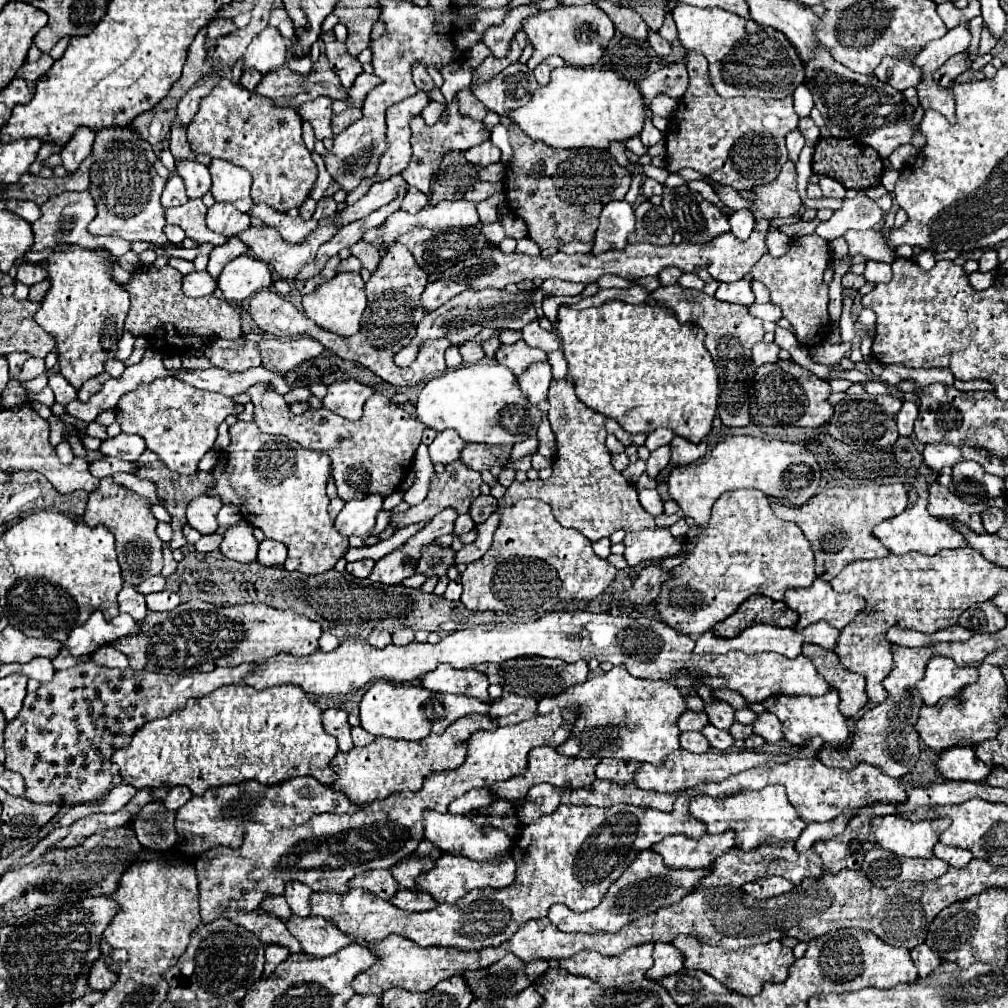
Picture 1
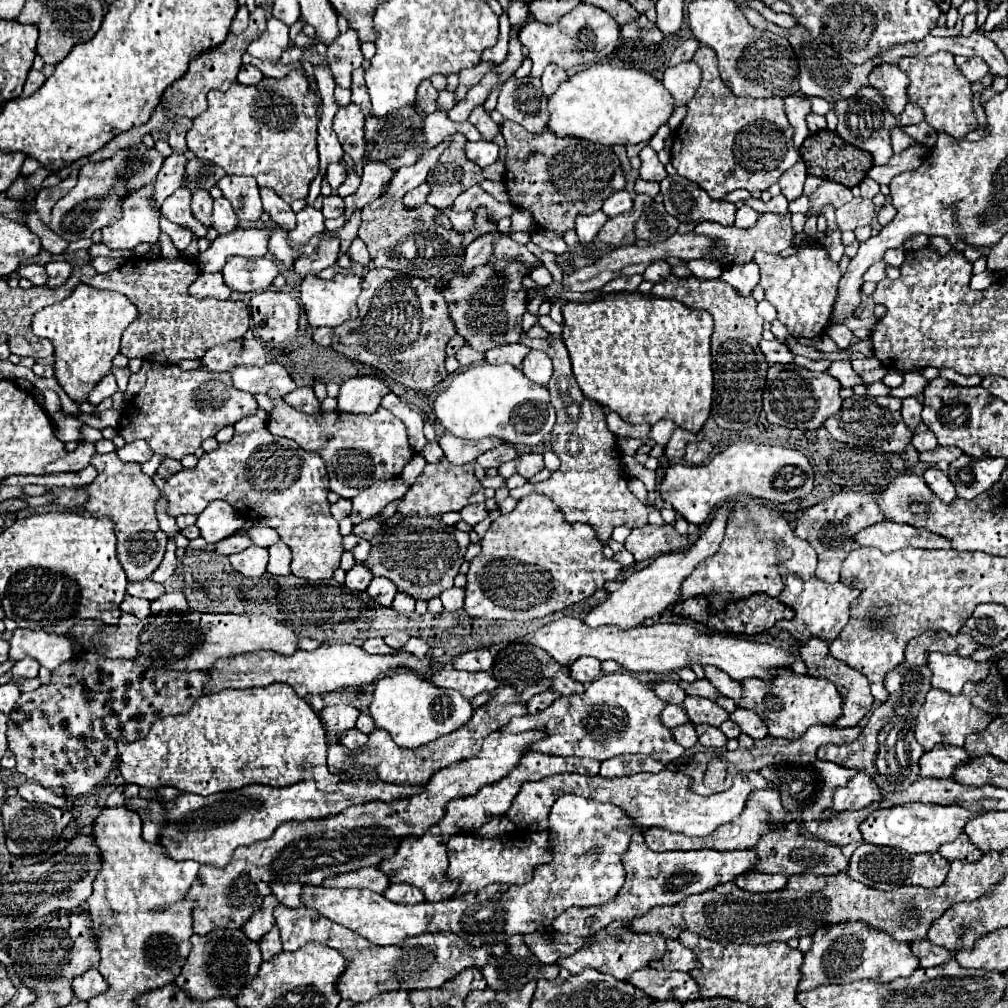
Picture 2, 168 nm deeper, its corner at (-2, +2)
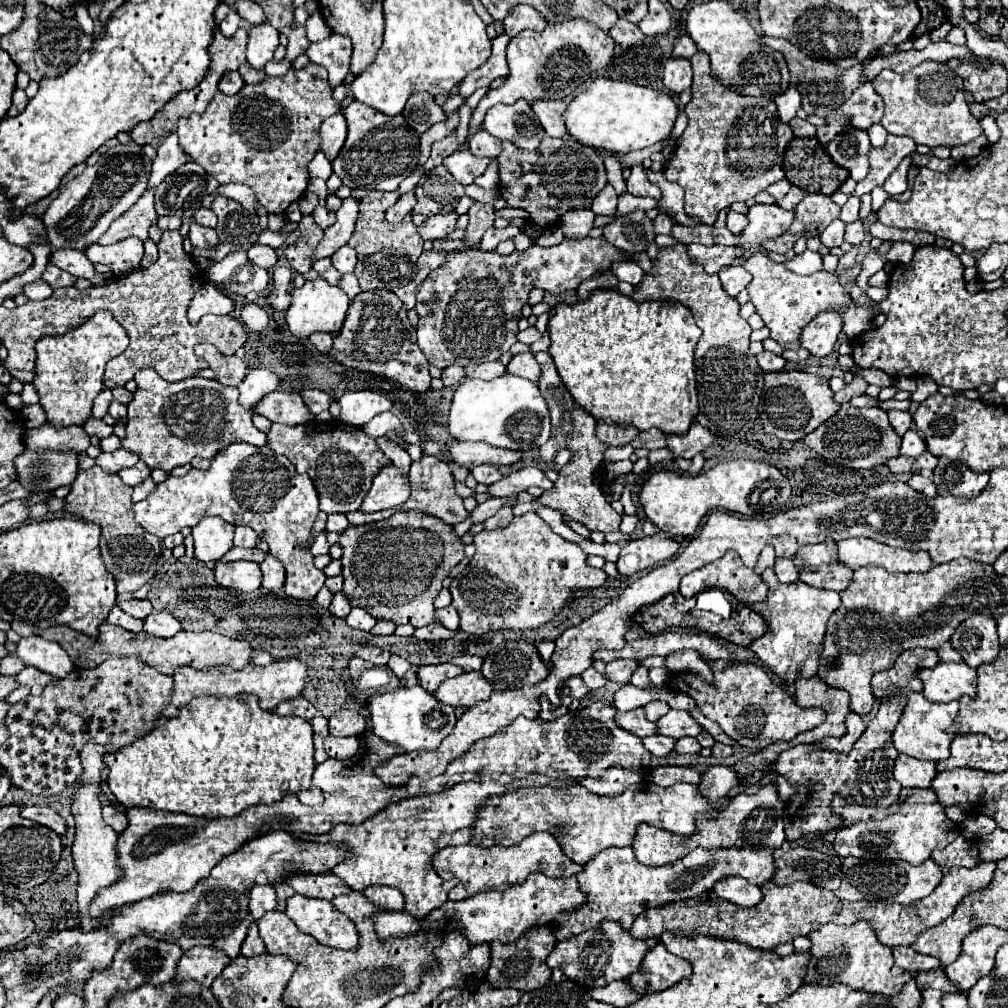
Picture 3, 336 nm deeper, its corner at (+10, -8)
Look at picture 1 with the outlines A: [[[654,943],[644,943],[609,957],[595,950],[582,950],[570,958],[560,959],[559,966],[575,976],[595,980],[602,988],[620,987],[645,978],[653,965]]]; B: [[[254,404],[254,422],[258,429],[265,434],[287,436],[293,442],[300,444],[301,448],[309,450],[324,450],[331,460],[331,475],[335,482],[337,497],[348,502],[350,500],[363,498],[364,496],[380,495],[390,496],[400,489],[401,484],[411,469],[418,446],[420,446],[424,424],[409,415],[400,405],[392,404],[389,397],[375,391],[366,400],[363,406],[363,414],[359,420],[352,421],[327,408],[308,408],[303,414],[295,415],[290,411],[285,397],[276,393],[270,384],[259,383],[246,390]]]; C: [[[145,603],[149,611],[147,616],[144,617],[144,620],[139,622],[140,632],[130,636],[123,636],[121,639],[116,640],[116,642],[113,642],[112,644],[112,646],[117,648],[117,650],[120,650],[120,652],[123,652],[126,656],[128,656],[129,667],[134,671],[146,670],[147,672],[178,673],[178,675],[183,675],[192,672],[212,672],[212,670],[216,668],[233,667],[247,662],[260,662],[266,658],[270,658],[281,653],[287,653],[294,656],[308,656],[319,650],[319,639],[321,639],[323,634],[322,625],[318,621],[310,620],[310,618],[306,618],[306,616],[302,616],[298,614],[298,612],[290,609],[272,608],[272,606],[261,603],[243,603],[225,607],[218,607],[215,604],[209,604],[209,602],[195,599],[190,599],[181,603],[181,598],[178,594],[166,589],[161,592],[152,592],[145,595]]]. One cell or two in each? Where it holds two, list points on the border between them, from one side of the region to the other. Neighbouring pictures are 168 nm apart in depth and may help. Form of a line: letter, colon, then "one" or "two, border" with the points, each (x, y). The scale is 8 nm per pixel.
A: one
B: one
C: two, border (180, 602), (168, 611), (149, 611)

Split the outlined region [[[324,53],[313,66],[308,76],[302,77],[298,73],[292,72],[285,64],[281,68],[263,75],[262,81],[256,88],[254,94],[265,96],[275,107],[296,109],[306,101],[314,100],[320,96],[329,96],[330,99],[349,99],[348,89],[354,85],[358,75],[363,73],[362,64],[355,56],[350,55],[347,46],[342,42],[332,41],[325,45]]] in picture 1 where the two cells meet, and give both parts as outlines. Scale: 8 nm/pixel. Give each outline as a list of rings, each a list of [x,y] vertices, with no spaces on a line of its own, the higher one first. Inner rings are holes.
[[[332,41],[325,45],[325,55],[330,68],[338,75],[344,88],[351,88],[358,75],[363,73],[362,64],[350,55],[342,42]]]
[[[321,53],[319,58],[312,71],[305,77],[292,72],[286,64],[281,66],[281,68],[273,70],[273,72],[269,72],[269,75],[263,75],[261,83],[254,88],[254,94],[265,96],[266,99],[275,104],[275,107],[289,107],[292,109],[296,109],[298,106],[306,103],[306,101],[314,100],[320,96],[329,96],[330,99],[339,100],[349,99],[348,89],[342,86],[338,75],[330,68],[325,53]]]

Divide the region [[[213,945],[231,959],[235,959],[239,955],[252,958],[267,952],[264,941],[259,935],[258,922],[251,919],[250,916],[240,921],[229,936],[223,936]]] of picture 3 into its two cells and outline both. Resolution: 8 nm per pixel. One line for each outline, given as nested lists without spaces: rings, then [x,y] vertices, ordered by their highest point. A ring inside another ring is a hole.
[[[250,916],[240,921],[240,924],[237,925],[237,928],[229,936],[223,936],[216,940],[216,943],[213,944],[214,947],[223,951],[231,959],[237,958],[241,955],[242,944],[252,923],[254,923],[254,920]]]
[[[254,921],[250,929],[248,929],[248,933],[242,944],[241,956],[252,958],[253,956],[260,956],[260,954],[264,954],[264,952],[267,951],[264,941],[262,941],[259,935],[259,925],[257,921]]]

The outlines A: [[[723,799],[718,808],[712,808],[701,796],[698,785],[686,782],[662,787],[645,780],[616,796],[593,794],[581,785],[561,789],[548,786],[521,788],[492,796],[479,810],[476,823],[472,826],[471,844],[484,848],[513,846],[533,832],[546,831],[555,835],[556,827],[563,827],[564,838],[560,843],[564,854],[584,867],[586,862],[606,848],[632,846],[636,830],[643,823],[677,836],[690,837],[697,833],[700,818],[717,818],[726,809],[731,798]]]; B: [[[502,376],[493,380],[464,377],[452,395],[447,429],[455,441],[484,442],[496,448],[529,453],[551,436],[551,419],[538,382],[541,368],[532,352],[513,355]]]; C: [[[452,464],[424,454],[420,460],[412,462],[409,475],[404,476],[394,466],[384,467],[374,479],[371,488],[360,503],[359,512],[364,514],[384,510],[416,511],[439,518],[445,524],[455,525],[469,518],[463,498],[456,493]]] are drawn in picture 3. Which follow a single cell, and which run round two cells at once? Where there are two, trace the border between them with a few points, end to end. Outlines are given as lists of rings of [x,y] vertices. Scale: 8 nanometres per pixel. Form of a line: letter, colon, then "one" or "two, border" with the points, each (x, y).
A: one
B: two, border (507, 372), (522, 377), (536, 383)
C: two, border (409, 475), (409, 495), (398, 508)

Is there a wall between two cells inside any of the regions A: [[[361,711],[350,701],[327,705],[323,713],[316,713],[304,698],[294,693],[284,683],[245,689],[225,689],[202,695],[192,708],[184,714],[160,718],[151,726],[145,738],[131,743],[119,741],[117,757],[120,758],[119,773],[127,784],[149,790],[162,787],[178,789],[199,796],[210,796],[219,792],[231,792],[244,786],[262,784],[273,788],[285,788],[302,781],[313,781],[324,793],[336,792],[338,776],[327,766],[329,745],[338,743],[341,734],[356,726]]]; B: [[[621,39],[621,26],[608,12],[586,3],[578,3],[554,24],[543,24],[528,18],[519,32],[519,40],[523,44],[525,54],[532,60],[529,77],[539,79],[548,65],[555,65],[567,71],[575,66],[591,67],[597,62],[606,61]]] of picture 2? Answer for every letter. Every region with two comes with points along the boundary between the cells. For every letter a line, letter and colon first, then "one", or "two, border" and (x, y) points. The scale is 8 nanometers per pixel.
A: two, border (319, 713), (326, 732), (326, 741), (329, 744)
B: one

